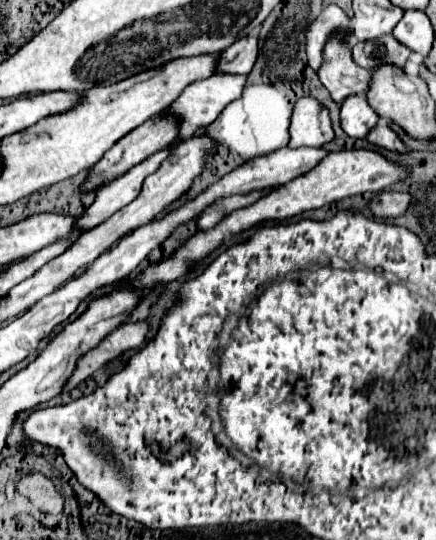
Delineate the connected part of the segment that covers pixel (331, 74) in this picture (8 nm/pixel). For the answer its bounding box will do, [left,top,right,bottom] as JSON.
[318,34,370,104]

